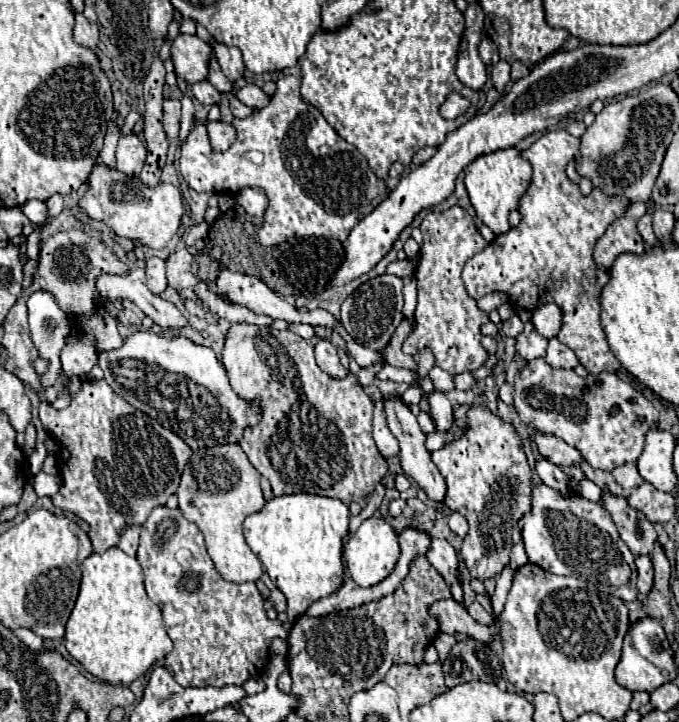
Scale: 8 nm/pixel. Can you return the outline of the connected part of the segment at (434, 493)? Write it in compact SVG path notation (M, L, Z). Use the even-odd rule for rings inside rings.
M383 396L383 412L389 424L389 430L393 432L393 436L399 440L399 458L401 458L401 468L407 476L411 476L413 480L417 480L417 484L427 492L429 498L443 502L443 494L447 492L447 484L443 482L443 476L439 474L437 466L431 460L431 452L425 448L425 434L421 432L417 418L411 414L409 406L397 398L397 396Z

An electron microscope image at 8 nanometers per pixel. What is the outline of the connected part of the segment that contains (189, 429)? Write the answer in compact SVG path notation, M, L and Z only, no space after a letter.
M151 330L131 332L127 338L123 338L121 348L109 350L109 352L97 350L97 366L105 372L105 382L113 388L117 396L121 396L133 408L157 420L163 428L169 428L171 432L175 432L191 450L199 450L201 442L207 448L227 444L227 442L237 444L243 436L243 430L257 426L263 414L259 398L249 402L235 394L235 390L229 384L229 376L223 362L215 356L211 348L193 344L189 338L181 334L163 336Z

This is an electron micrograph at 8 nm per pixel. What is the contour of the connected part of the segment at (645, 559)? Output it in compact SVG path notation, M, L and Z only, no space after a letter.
M637 556L635 558L637 566L637 588L639 588L639 598L645 598L653 586L653 566L651 566L651 556Z

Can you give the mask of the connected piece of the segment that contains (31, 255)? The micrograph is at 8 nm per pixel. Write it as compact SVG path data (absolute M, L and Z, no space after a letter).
M39 232L27 236L27 258L39 262Z

